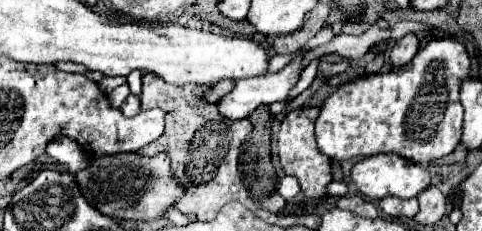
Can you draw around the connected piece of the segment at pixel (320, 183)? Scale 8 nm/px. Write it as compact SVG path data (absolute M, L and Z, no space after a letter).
M300 107L294 109L286 115L282 121L282 127L278 131L278 153L280 153L280 165L286 175L292 175L298 179L300 189L308 197L322 197L326 195L326 187L332 181L332 171L330 171L330 157L326 157L318 147L316 147L316 137L314 137L314 123L318 119L320 109L318 107Z

